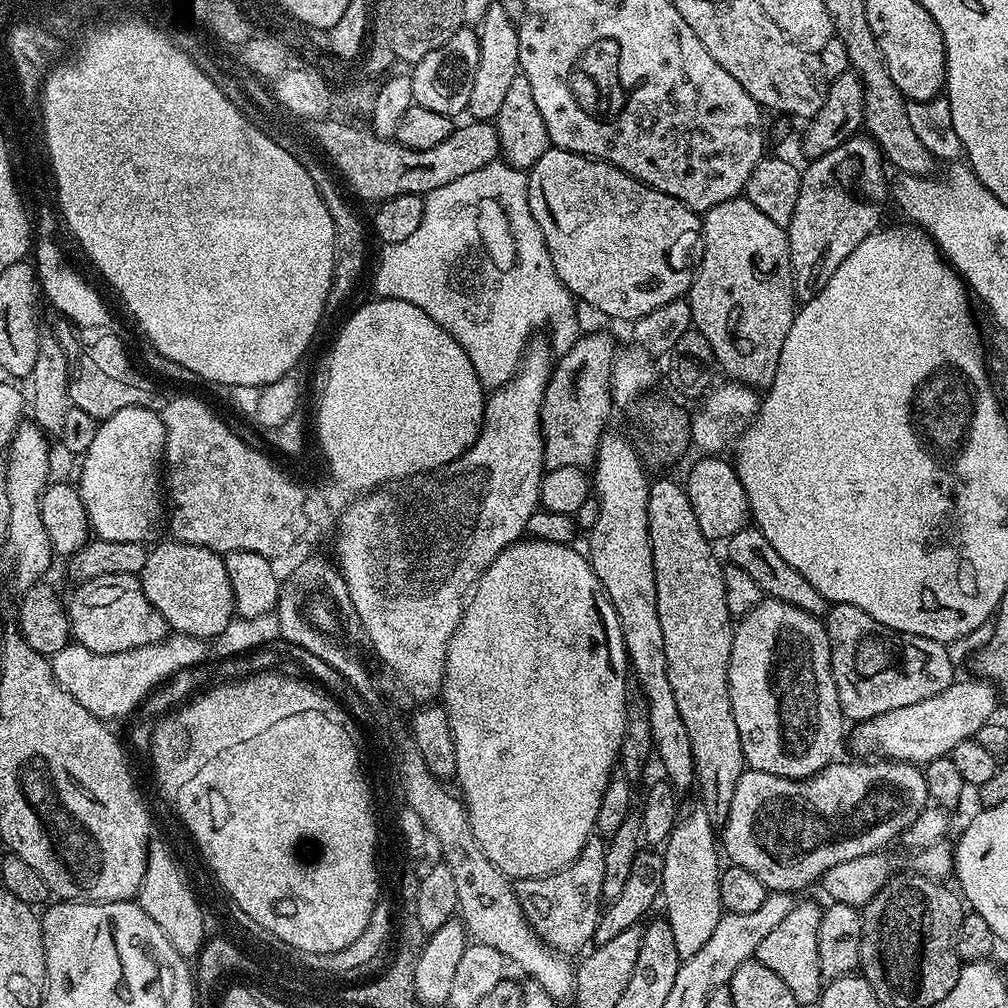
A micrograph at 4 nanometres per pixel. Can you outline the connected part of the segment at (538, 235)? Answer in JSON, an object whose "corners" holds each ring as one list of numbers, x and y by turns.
{"corners":[[497,162,446,186,438,186,438,190,424,196,424,213,418,230,406,242,385,244,379,250,375,295,385,300,410,302,410,306,418,306,418,310,430,314,466,350,466,358,470,358,470,366,474,366,474,374,478,374,480,385,486,390,501,388,512,379,533,339,532,332,548,328,552,335,550,348,556,354,568,352,582,335,576,321,577,301,556,276,542,230,534,222,534,214,530,214,527,171]]}

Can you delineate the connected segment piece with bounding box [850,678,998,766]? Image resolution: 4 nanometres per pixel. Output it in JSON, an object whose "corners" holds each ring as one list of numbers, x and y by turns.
{"corners":[[957,679,942,694,914,702,914,706,902,706,902,710,890,710,869,720,861,720,851,729,850,744,856,752,865,756,901,760,903,764,923,766,934,758,947,756,958,742,971,740,984,724,993,719,998,692,993,685,979,679]]}

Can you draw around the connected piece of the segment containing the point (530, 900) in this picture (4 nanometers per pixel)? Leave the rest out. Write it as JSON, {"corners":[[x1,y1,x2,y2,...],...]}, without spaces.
{"corners":[[593,834,582,846,578,858,574,858,574,862,566,867,559,868,549,876,515,881,514,891,520,909,524,911,528,925,536,931,536,937,558,953,583,953,593,943,596,924,600,921,605,871,606,844,599,835]]}

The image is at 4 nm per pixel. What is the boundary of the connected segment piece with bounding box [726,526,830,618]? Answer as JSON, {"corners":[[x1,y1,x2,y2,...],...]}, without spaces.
{"corners":[[746,526,738,530,738,534,727,540,726,548,728,548,727,563,738,566,738,570,746,570,746,574,750,574,754,582,758,582,765,597,798,606,798,610,806,610,806,614,817,618,827,617,829,600,818,594,818,590,814,590,814,586,810,586,810,582,806,582,806,578,802,578,802,574,794,570,794,566,790,566,790,562,786,562,786,558,782,558,782,554,778,554,774,546,770,546,770,542,766,542,759,528]]}

